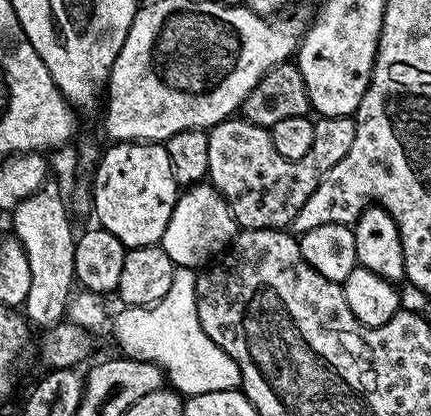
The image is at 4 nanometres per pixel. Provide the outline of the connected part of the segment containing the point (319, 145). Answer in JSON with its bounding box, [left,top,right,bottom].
[208,116,356,229]

